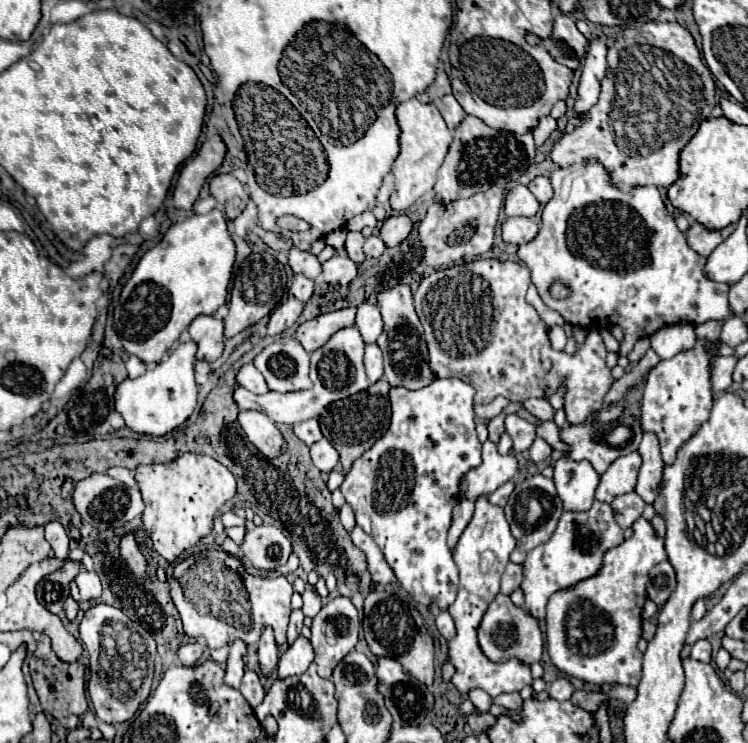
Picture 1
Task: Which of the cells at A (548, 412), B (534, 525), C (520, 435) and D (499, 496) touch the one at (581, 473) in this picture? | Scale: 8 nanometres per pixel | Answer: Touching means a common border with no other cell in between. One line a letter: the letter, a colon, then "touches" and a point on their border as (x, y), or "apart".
A: apart
B: touches (557, 494)
C: apart
D: apart

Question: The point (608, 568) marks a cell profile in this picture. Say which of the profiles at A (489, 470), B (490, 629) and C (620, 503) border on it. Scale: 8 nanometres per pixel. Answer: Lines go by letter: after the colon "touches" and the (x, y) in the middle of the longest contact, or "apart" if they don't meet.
A: apart
B: touches (544, 639)
C: touches (635, 520)

